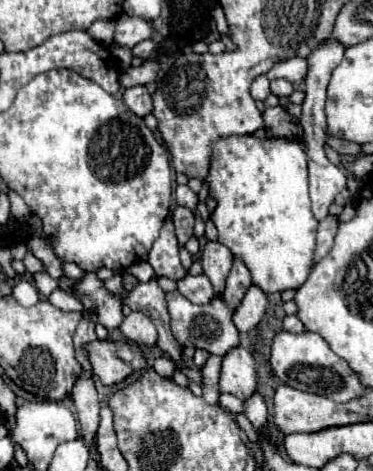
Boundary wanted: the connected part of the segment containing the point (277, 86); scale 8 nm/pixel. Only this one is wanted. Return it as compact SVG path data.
M275 79L271 81L271 93L277 97L289 97L293 93L293 85L285 79Z

